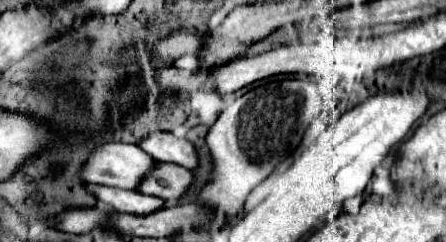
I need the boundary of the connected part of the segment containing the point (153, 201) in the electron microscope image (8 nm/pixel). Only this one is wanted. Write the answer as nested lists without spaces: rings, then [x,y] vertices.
[[[87,184],[87,188],[97,196],[99,204],[117,212],[125,214],[135,214],[135,216],[147,216],[165,206],[163,198],[157,196],[147,196],[141,192],[131,192],[131,190],[117,190],[111,186],[93,186]]]

